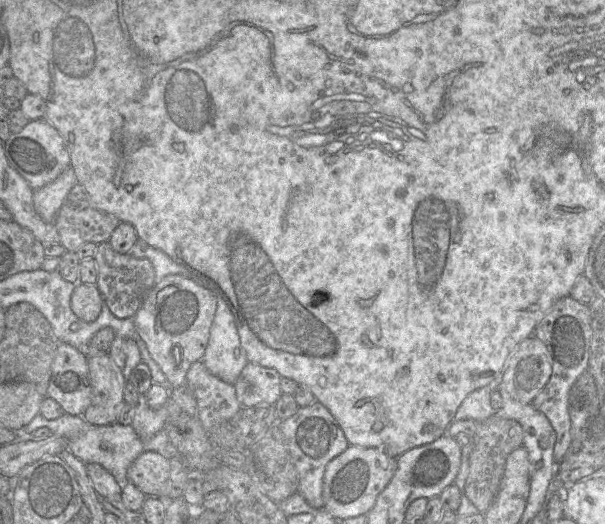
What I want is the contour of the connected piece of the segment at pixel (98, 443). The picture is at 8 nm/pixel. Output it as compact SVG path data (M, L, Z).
M64 412L60 417L52 420L37 414L26 426L23 433L31 433L40 427L47 427L53 435L64 438L67 448L85 464L98 463L108 470L116 479L121 489L128 482L127 470L138 456L146 451L159 453L175 453L171 449L169 437L161 430L151 439L143 441L136 434L132 425L123 425L118 422L107 425L94 425L87 422L81 415L71 415Z

